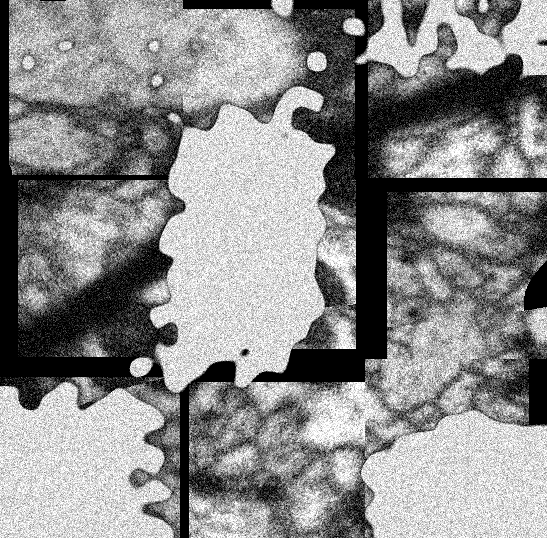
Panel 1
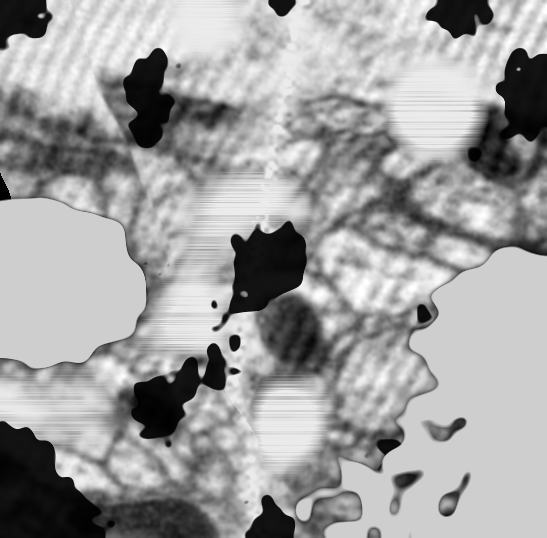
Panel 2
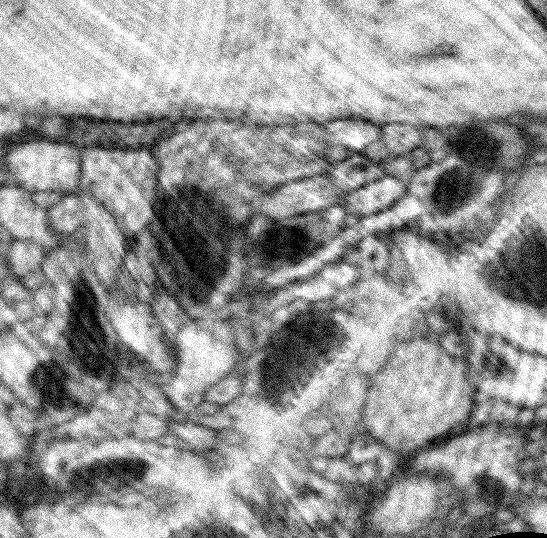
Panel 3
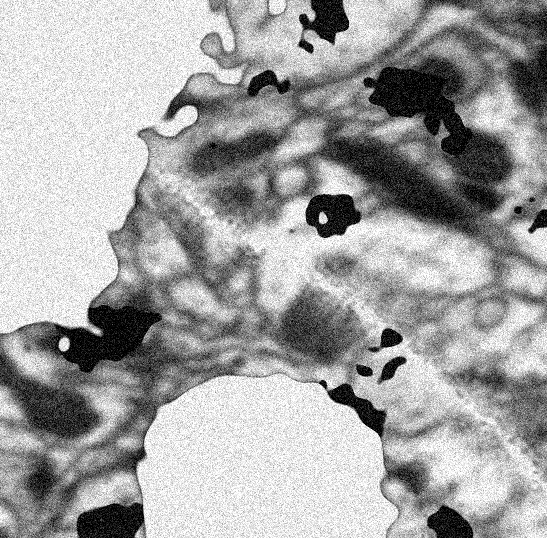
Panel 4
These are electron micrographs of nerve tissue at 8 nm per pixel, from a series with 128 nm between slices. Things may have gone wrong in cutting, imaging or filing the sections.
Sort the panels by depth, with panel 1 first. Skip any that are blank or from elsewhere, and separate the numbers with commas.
1, 4, 3, 2

